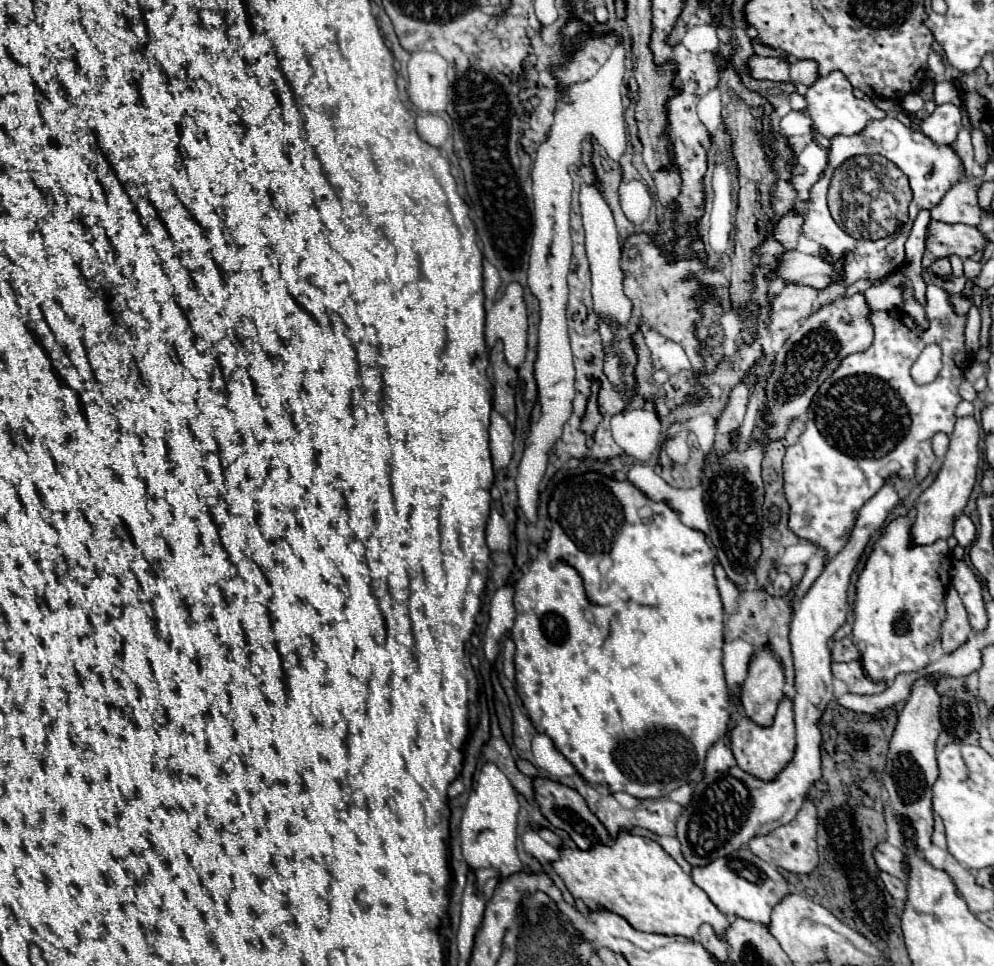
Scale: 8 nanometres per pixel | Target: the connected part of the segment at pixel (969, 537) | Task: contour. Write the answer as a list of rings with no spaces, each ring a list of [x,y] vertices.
[[[961,514],[955,522],[955,532],[953,532],[953,536],[959,540],[959,546],[967,548],[975,540],[975,534],[977,534],[975,524],[965,514]]]

